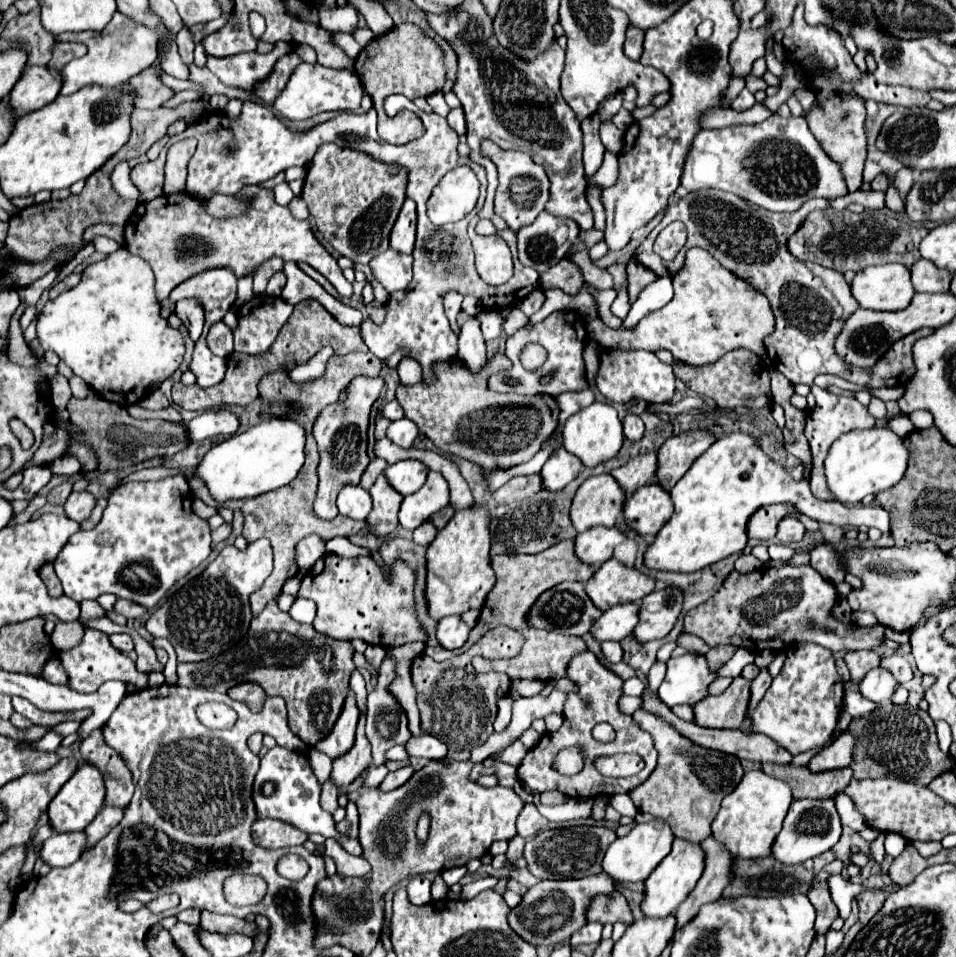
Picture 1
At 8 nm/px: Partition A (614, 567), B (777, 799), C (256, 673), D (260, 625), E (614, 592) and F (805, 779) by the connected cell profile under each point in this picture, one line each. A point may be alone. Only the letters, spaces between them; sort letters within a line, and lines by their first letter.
A E
B
C D
F

